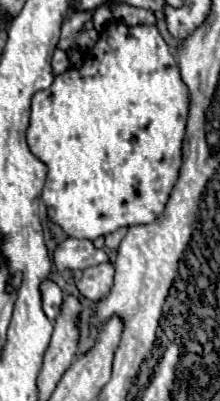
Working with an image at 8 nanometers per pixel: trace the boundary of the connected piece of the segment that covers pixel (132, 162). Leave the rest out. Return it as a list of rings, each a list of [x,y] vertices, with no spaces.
[[[112,21],[104,29],[102,37],[92,47],[90,57],[86,57],[86,61],[80,69],[70,69],[70,71],[58,75],[48,89],[38,91],[32,97],[32,117],[30,117],[30,127],[28,127],[26,137],[28,137],[28,145],[30,145],[32,153],[48,165],[48,177],[46,177],[46,185],[42,191],[42,199],[44,199],[44,205],[48,209],[48,217],[52,219],[52,223],[62,227],[68,233],[68,237],[90,239],[90,241],[96,237],[104,237],[104,235],[116,231],[118,227],[152,223],[164,211],[164,205],[170,197],[170,191],[172,191],[174,181],[180,171],[180,145],[184,139],[186,117],[188,117],[188,87],[184,85],[180,71],[176,69],[176,61],[168,49],[166,41],[162,39],[160,31],[154,25],[128,27],[124,23]]]

